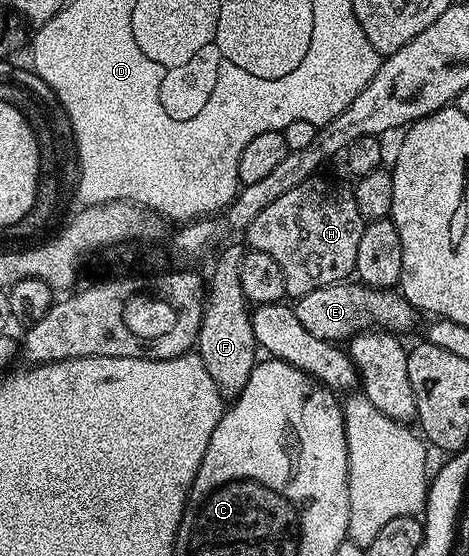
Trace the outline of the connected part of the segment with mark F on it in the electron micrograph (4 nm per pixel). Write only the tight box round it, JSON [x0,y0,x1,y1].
[197,247,257,401]

